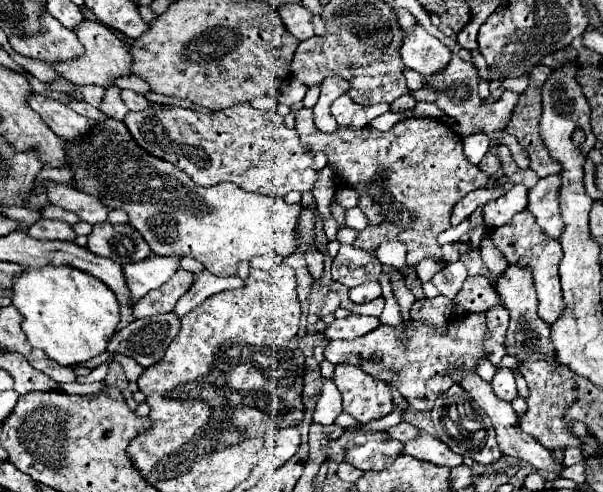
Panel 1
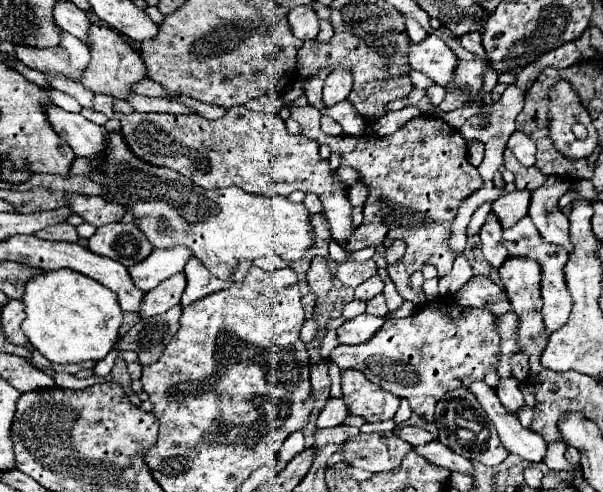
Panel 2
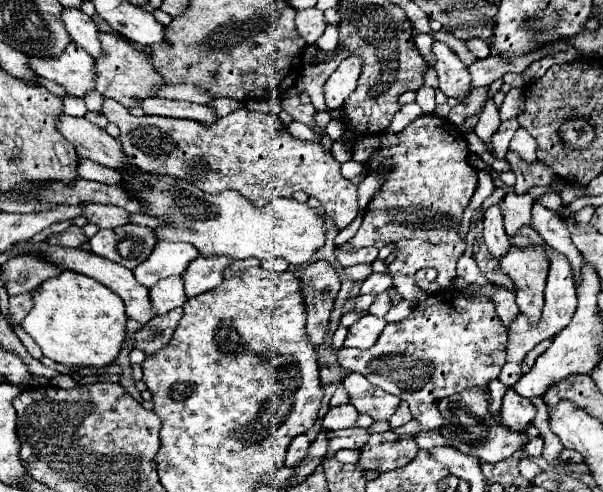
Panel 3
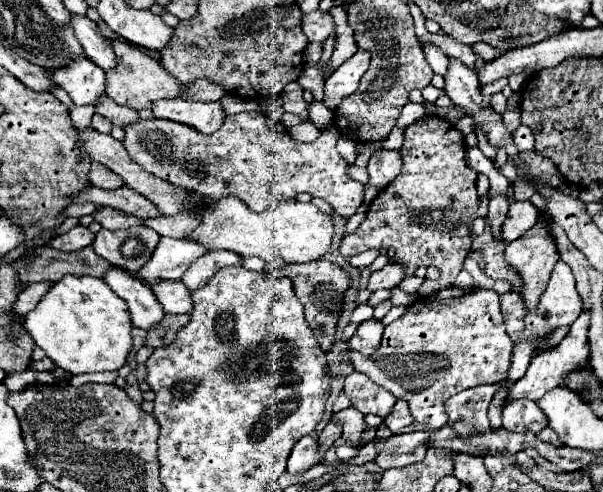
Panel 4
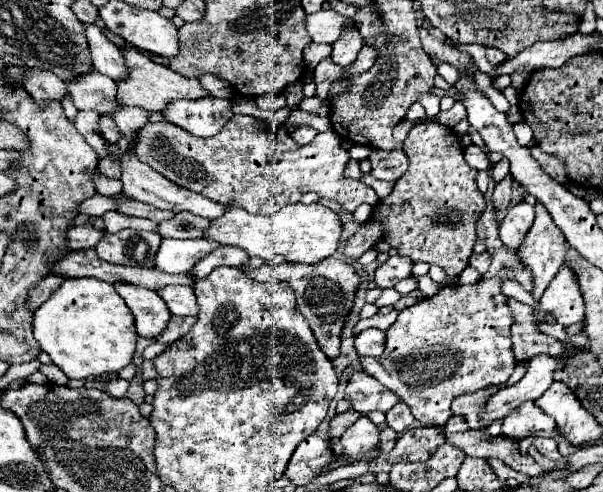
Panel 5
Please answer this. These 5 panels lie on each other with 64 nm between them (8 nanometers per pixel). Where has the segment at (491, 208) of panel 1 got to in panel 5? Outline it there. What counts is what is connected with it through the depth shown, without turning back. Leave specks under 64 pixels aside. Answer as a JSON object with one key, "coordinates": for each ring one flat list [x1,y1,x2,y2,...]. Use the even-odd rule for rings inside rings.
{"coordinates":[[520,202,512,208,508,208,508,214,500,222,502,242,512,250,520,248,528,230,532,228,532,222,534,222,534,206,526,204,526,202]]}

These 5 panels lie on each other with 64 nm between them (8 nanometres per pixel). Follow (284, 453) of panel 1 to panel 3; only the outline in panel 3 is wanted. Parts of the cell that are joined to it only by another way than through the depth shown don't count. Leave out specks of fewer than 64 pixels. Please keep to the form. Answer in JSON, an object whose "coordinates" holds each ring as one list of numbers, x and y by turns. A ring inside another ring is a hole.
{"coordinates":[[296,436,296,440,292,440,292,444,288,446,286,452,286,466,288,468,296,468,298,462,302,462,308,456,308,448,310,448,310,438,304,436]]}

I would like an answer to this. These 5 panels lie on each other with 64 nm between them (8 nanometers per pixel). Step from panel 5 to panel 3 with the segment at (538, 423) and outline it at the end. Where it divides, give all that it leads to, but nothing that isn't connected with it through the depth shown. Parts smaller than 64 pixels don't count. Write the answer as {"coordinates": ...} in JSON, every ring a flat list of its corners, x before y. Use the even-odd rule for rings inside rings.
{"coordinates":[[508,388,502,404,502,424,508,426,510,430,524,432,528,426,532,426,534,416,536,406,532,404,532,400,522,398,516,392,512,392,512,388]]}

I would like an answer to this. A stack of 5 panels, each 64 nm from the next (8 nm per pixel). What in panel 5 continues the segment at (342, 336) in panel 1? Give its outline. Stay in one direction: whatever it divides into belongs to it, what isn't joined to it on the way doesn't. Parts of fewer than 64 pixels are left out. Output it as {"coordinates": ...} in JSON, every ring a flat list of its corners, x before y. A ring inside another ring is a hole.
{"coordinates":[[370,328,356,336,356,350,360,356,382,356,386,348,386,334,382,330]]}

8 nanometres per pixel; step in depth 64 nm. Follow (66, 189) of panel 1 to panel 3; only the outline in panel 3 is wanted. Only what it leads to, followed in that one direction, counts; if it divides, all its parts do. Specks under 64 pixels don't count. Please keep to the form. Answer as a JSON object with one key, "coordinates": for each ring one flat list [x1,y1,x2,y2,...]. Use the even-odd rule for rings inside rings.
{"coordinates":[[84,204,84,216,98,228,118,228,130,222,130,214,124,208,108,204]]}

